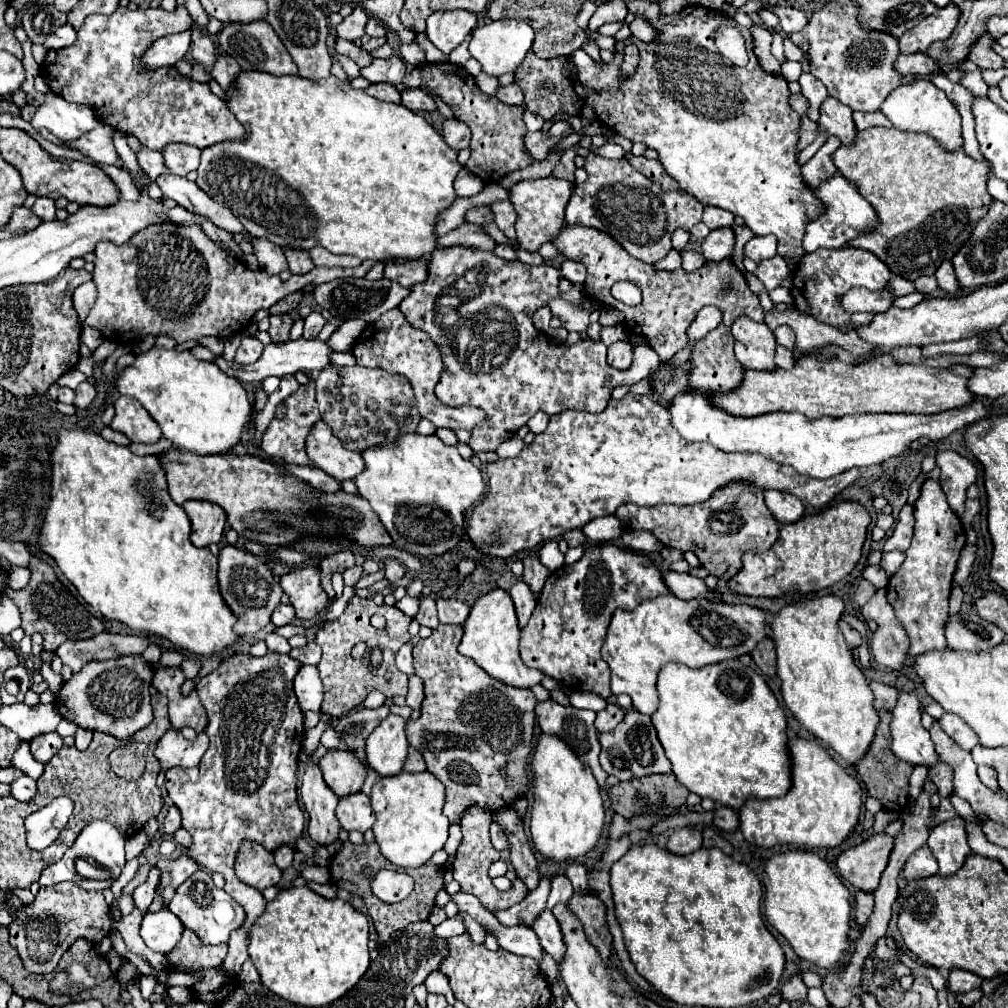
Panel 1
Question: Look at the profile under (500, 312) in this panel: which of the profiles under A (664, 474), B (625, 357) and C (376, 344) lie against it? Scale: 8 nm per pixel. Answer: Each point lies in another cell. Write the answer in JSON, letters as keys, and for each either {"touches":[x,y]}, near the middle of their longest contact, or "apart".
{"A":{"touches":[582,411]},"B":{"touches":[614,366]},"C":{"touches":[441,372]}}

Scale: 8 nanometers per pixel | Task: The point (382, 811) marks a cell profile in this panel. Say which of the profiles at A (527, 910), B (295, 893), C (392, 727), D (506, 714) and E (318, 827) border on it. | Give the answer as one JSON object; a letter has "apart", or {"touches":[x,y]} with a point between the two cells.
{"A":"apart","B":"apart","C":{"touches":[390,775]},"D":{"touches":[445,794]},"E":"apart"}

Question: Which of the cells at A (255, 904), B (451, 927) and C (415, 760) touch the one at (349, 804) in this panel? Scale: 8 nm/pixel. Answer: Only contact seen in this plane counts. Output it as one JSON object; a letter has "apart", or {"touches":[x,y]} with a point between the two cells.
{"A":"apart","B":"apart","C":"apart"}

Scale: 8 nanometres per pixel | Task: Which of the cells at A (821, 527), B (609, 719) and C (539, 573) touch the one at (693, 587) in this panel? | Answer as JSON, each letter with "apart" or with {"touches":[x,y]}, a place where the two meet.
{"A":"apart","B":"apart","C":"apart"}

